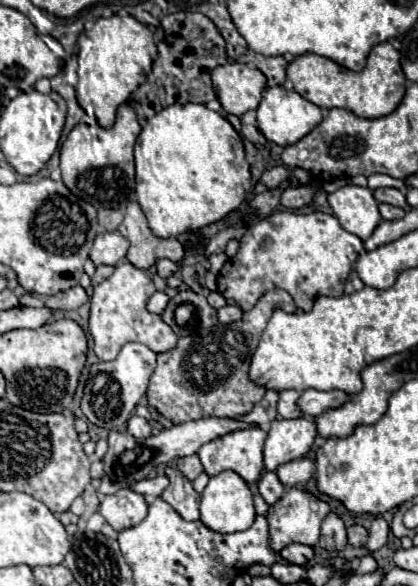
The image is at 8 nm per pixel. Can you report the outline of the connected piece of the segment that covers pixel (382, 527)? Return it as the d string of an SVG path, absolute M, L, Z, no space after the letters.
M377 516L375 520L373 520L373 524L371 524L371 530L369 530L369 540L367 540L367 550L369 552L375 552L375 550L379 550L379 548L383 548L385 544L387 544L387 534L389 534L389 524L381 518L381 516Z

